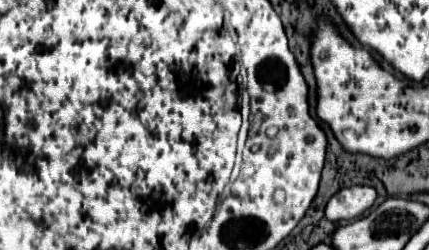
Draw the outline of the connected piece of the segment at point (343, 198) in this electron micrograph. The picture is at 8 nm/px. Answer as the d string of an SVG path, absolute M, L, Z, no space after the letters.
M352 185L340 189L330 197L326 205L326 219L330 221L350 221L360 217L366 209L370 209L376 201L376 191L366 185Z

